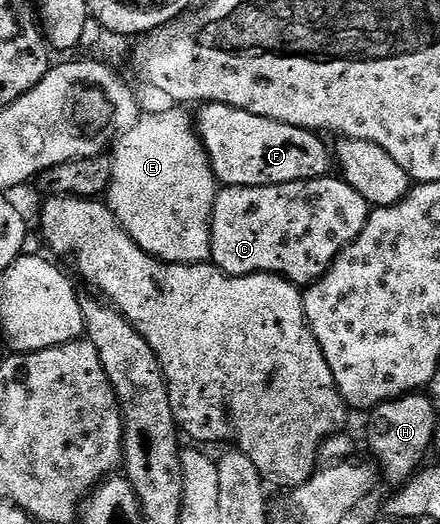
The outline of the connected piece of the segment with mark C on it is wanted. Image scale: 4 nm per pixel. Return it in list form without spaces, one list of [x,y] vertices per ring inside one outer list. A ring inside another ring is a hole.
[[[328,176],[326,178],[314,178],[304,182],[290,182],[289,184],[273,184],[272,186],[225,186],[216,193],[215,203],[213,204],[213,216],[211,217],[211,262],[221,272],[237,276],[246,274],[280,274],[300,288],[306,288],[311,283],[325,276],[325,272],[337,260],[337,256],[357,236],[361,236],[361,228],[365,228],[369,207],[366,200],[361,196],[361,192],[354,190],[348,182],[343,181],[339,176]]]

